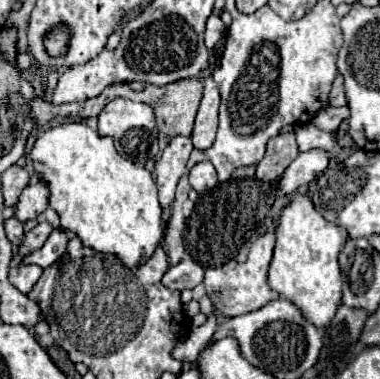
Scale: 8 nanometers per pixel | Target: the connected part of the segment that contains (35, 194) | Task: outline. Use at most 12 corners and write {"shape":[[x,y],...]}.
{"shape":[[28,185],[16,205],[20,221],[36,219],[48,207],[48,185]]}

